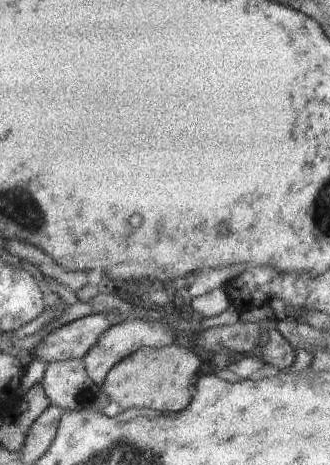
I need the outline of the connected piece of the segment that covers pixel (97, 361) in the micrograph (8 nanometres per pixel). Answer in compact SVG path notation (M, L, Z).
M131 318L121 324L115 324L106 333L102 333L100 341L94 345L88 355L82 359L85 363L90 379L93 379L98 385L103 385L106 377L112 368L120 363L125 357L136 353L142 347L166 347L166 345L176 344L178 335L172 335L172 327L168 327L162 321L148 321L148 319Z

